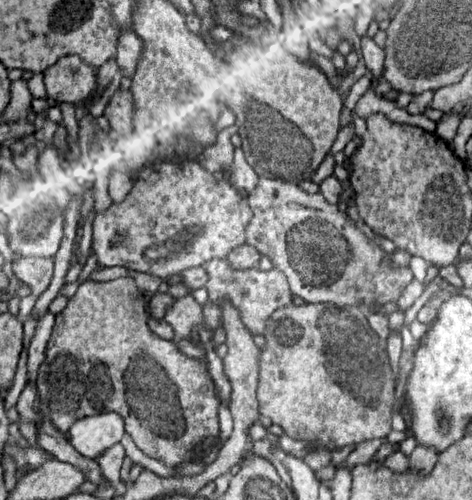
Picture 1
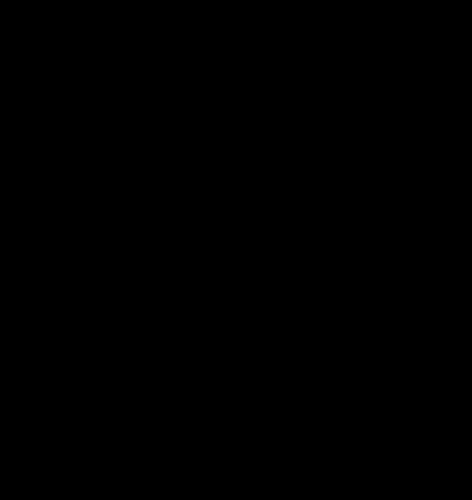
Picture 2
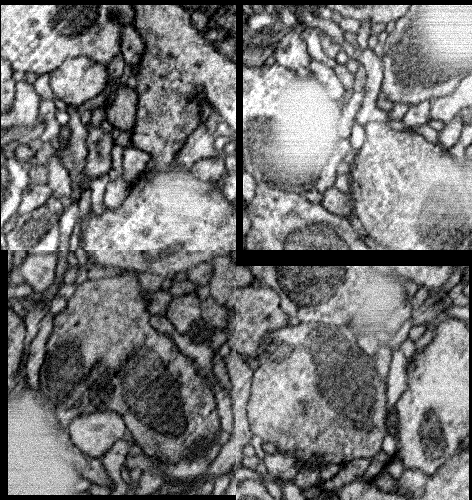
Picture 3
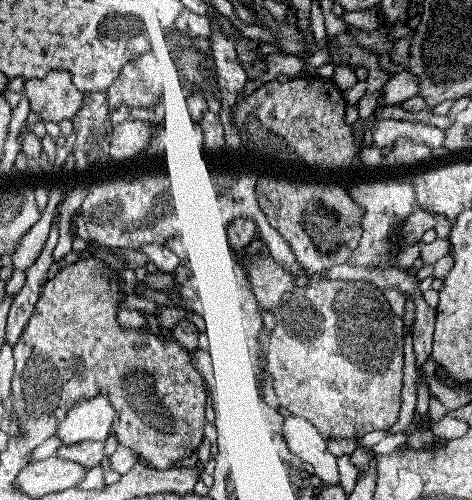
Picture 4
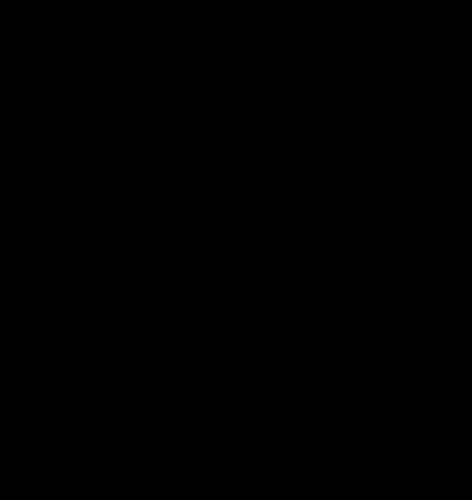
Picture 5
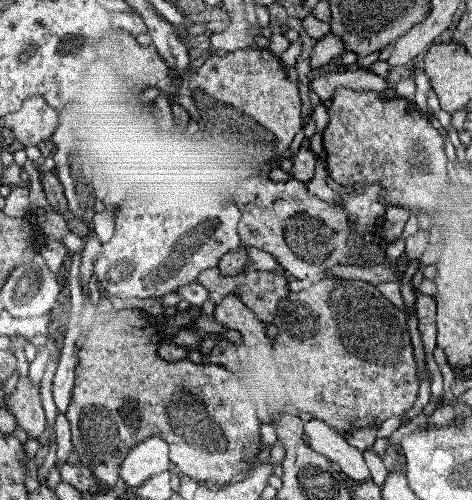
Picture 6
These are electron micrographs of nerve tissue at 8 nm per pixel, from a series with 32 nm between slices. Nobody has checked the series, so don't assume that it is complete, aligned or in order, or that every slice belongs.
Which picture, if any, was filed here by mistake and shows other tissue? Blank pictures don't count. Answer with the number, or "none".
none

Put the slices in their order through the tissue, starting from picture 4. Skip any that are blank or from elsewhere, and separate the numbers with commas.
4, 6, 1, 3

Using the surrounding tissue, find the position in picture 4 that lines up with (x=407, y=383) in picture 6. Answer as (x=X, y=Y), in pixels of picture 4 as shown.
(x=391, y=398)

